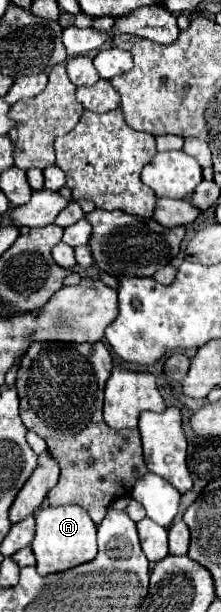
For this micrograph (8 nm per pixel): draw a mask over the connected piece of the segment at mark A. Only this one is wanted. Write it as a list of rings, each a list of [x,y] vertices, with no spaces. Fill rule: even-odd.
[[[78,505],[64,507],[44,507],[36,513],[36,537],[32,541],[32,551],[36,555],[36,571],[40,575],[60,573],[76,565],[88,563],[96,557],[96,525],[92,523],[86,509]]]

